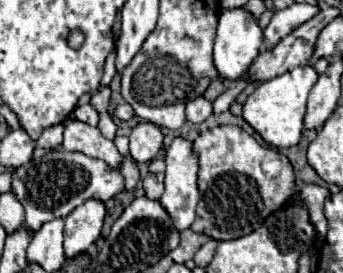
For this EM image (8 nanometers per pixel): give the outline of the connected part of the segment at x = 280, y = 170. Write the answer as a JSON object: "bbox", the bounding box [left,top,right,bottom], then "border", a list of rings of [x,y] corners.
{"bbox":[192,126,296,240],"border":[[[216,126],[206,130],[194,140],[194,148],[200,164],[198,188],[204,194],[192,224],[192,230],[196,232],[214,240],[240,238],[256,230],[266,216],[296,194],[294,172],[288,158],[274,148],[262,148],[238,126]]]}

